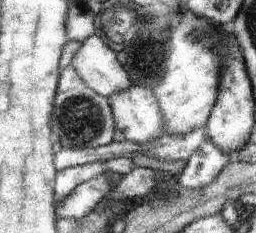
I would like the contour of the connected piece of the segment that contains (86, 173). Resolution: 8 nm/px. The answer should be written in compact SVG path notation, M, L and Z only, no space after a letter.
M97 160L91 164L77 165L64 170L57 171L53 180L53 206L61 206L65 196L73 192L78 185L84 184L99 176L99 174L108 173L104 160Z

